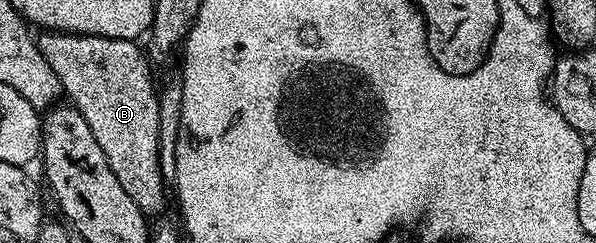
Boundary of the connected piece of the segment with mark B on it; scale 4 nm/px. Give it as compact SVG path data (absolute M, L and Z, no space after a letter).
M43 31L38 34L37 44L45 63L53 67L53 75L61 83L66 100L89 123L97 147L105 151L105 159L117 175L117 183L125 187L125 195L137 203L144 215L159 213L167 205L167 189L159 166L159 96L157 85L151 82L149 58L135 41L116 37L94 37L84 33L56 33Z

